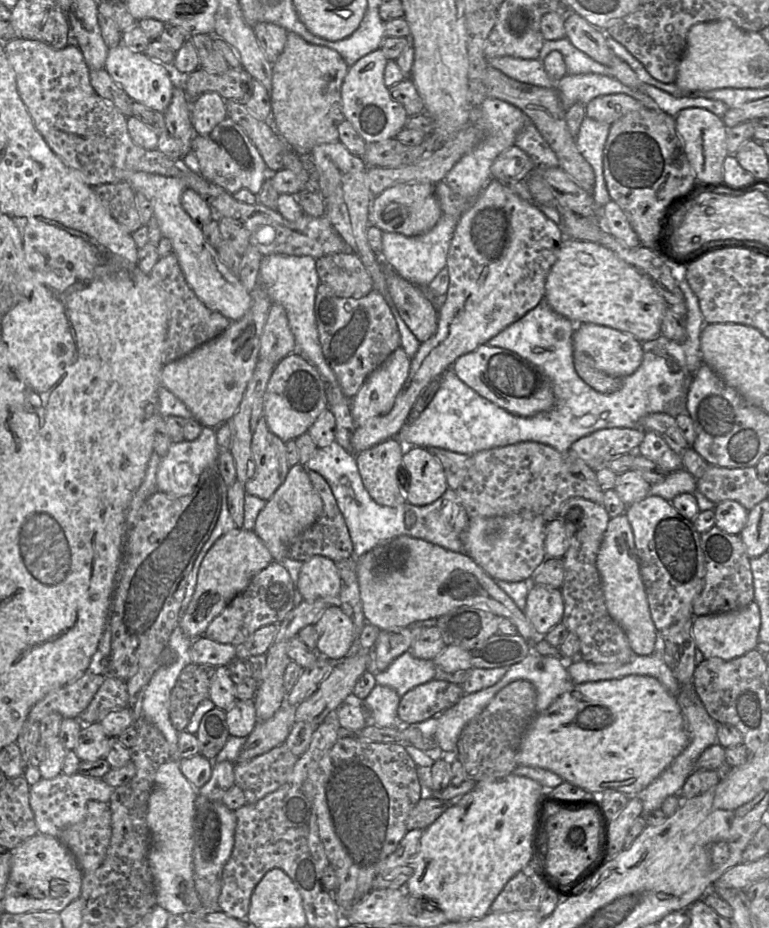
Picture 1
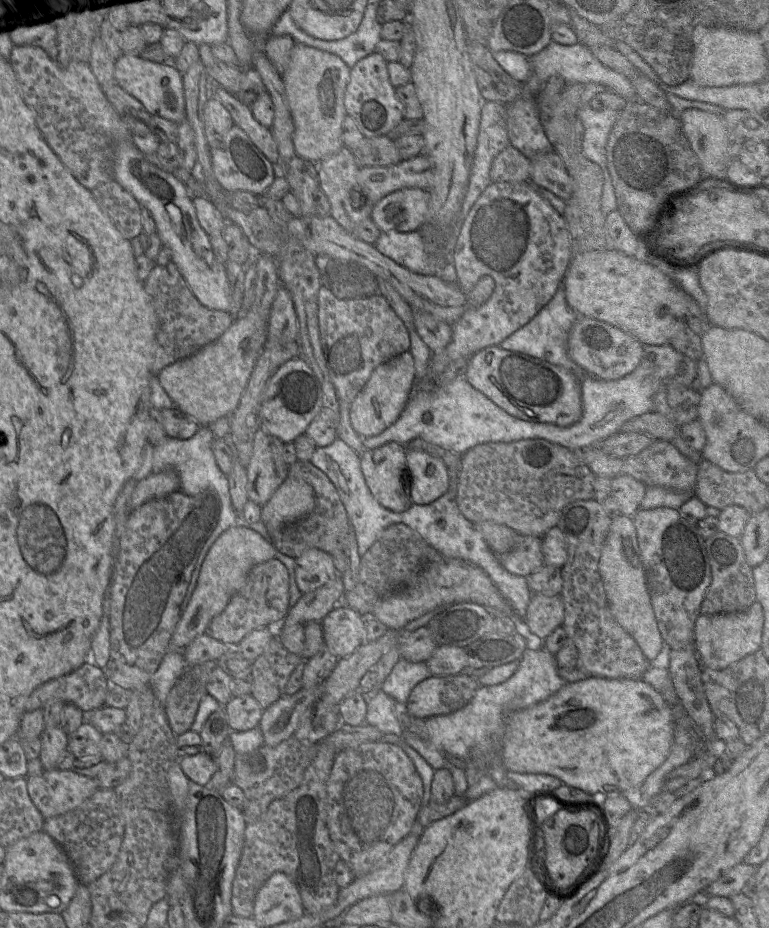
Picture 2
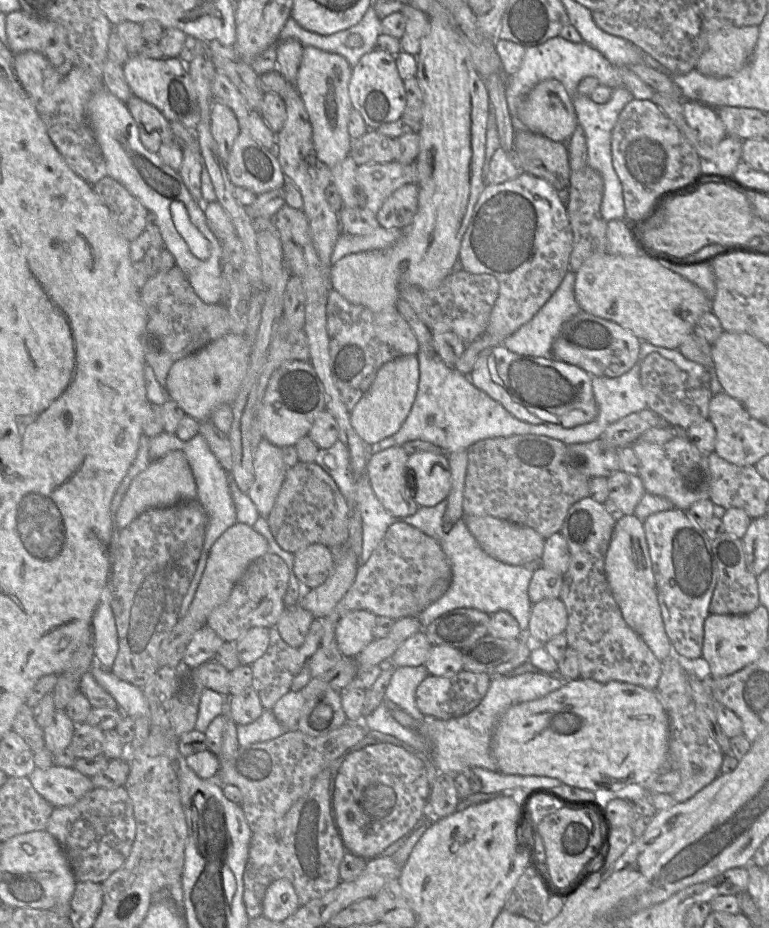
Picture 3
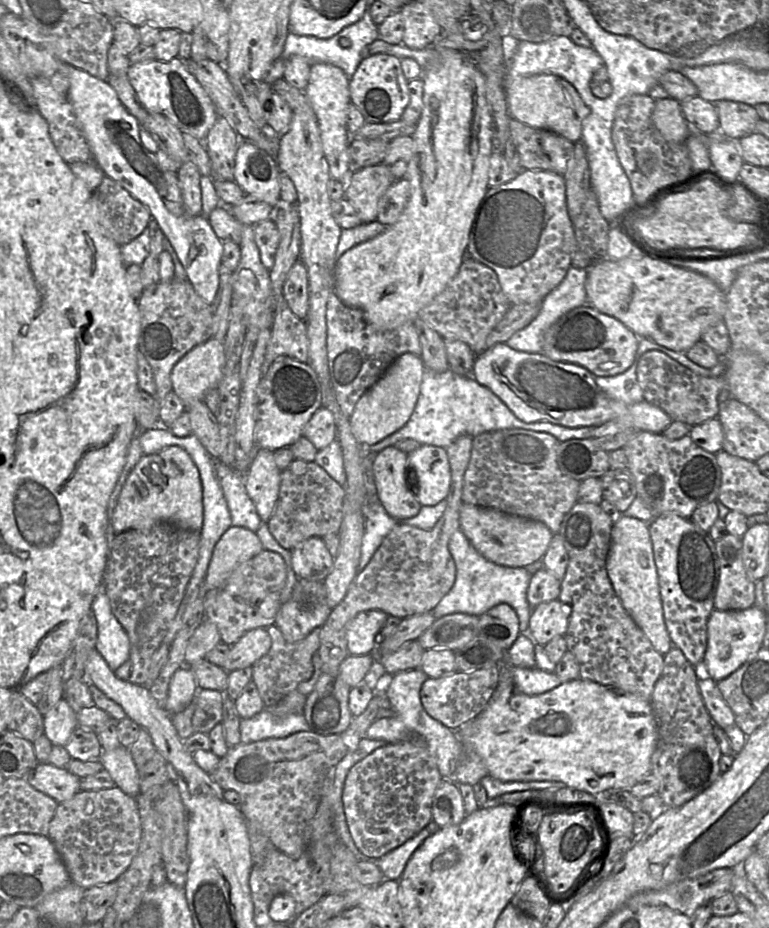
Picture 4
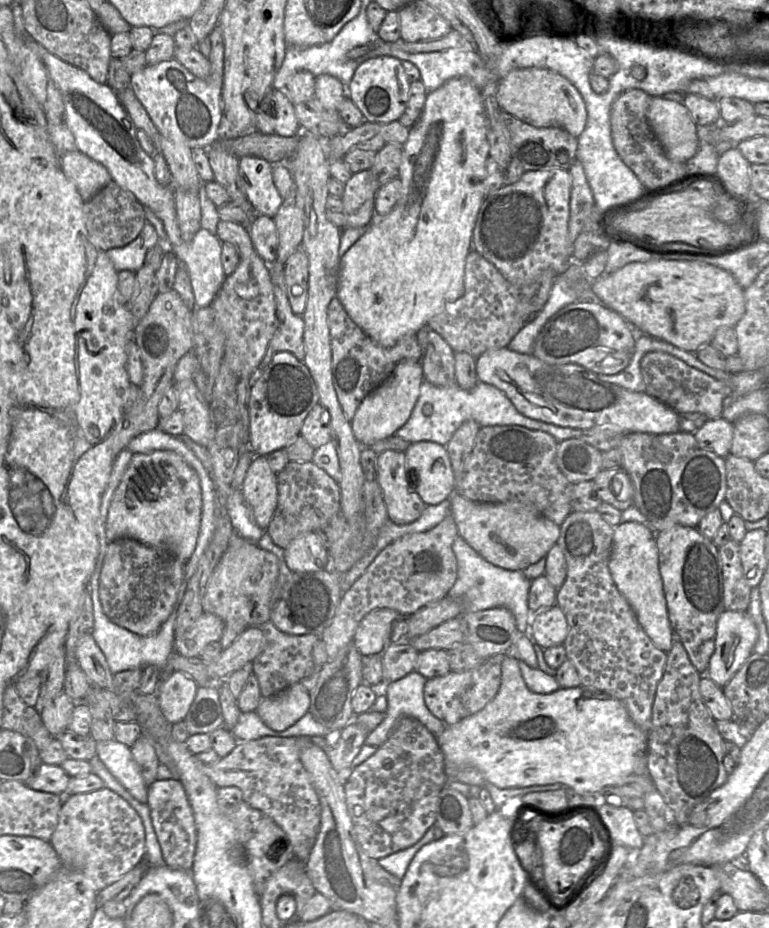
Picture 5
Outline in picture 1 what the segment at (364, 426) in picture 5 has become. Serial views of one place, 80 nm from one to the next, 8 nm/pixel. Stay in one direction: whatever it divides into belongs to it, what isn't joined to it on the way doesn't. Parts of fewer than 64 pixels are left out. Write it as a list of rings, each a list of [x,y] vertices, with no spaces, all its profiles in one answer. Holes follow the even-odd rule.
[[[399,347],[368,375],[351,399],[351,414],[356,425],[387,414],[392,409],[408,377],[410,366],[411,359]]]

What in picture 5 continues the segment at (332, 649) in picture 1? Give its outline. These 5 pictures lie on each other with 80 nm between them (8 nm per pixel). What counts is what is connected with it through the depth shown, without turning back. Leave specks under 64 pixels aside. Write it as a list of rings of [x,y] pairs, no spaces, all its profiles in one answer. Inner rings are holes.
[[[390,608],[371,611],[359,623],[352,644],[362,656],[381,655],[389,644],[392,625],[399,616]]]

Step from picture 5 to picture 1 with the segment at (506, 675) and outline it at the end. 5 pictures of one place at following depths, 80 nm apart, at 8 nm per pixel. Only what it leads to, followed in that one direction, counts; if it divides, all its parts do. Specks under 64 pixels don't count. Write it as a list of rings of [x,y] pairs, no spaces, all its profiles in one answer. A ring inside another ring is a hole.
[[[629,675],[619,679],[587,682],[574,687],[559,696],[546,710],[537,713],[522,740],[517,753],[517,766],[539,767],[559,775],[564,781],[574,784],[591,793],[619,791],[624,794],[639,794],[651,784],[687,747],[689,735],[681,708],[675,696],[654,677],[645,675]]]

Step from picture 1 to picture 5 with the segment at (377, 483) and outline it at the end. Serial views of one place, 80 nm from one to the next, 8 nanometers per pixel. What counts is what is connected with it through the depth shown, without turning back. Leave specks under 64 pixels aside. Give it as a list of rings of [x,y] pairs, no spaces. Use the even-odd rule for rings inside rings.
[[[385,450],[379,453],[377,480],[390,521],[404,525],[421,516],[427,505],[407,481],[405,452]]]

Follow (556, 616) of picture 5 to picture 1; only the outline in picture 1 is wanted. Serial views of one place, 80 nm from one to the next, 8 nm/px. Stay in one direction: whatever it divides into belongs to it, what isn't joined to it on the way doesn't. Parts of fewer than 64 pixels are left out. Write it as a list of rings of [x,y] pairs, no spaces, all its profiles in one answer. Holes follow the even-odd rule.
[[[530,585],[525,615],[538,636],[545,636],[563,619],[564,600],[561,589]]]

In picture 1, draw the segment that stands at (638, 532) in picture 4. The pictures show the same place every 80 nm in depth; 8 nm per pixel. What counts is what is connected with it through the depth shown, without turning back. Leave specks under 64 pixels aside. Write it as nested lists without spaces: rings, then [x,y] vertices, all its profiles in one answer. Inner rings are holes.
[[[625,513],[609,520],[597,554],[596,566],[601,578],[608,613],[623,629],[632,650],[637,655],[652,654],[660,644],[659,632],[651,617],[640,574],[634,535]]]

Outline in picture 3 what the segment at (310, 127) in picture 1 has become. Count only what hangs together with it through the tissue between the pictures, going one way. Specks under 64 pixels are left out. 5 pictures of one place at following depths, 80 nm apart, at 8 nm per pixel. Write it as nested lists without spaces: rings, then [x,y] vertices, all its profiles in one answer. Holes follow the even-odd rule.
[[[304,47],[294,83],[312,126],[313,144],[317,158],[330,169],[345,159],[350,151],[351,138],[348,133],[348,118],[353,106],[348,86],[351,70],[346,59],[338,54],[322,51],[315,47]]]

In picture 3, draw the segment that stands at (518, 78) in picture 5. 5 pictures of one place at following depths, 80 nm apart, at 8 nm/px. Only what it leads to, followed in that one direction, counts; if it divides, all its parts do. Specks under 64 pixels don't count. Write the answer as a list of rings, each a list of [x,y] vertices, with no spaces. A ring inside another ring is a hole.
[[[548,79],[536,84],[521,100],[517,115],[528,130],[556,142],[567,143],[579,125],[573,98],[564,85],[556,79]]]

